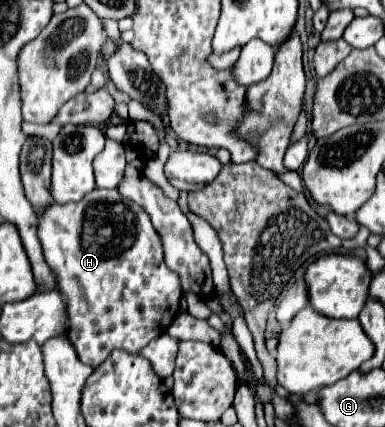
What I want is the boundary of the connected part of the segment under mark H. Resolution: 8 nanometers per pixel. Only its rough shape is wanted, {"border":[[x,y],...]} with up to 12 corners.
{"border":[[117,189],[39,215],[95,369],[179,313],[149,215]]}

